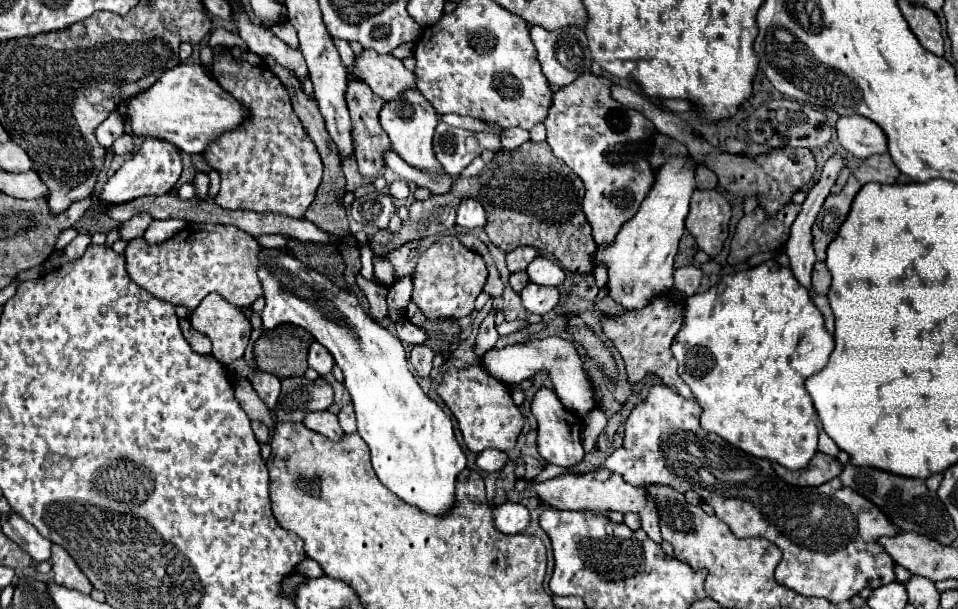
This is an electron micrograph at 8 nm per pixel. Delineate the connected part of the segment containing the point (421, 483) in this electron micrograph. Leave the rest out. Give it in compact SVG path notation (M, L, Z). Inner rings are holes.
M260 246L256 274L262 282L266 304L262 326L250 335L243 356L248 365L258 370L252 348L266 330L280 324L306 328L328 348L344 374L344 386L356 408L358 434L370 448L372 466L380 482L426 514L446 514L454 506L454 484L456 476L466 468L466 456L454 438L450 418L424 394L410 372L402 342L368 316L354 292L338 286L280 248Z

